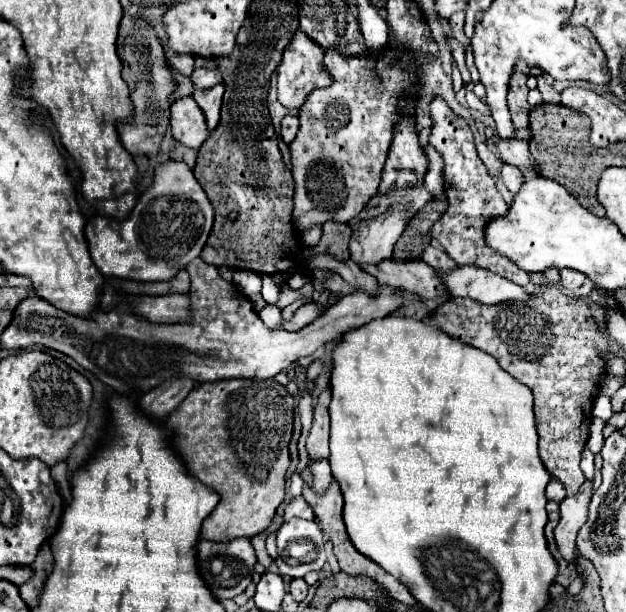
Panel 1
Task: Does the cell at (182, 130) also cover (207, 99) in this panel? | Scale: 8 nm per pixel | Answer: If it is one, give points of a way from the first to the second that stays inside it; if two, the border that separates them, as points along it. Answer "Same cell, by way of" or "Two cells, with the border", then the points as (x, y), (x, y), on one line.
Two cells, with the border (192, 96), (201, 108), (201, 111), (203, 111), (207, 129), (210, 132)

